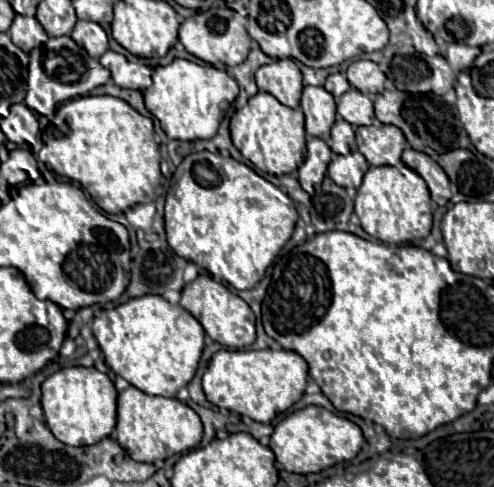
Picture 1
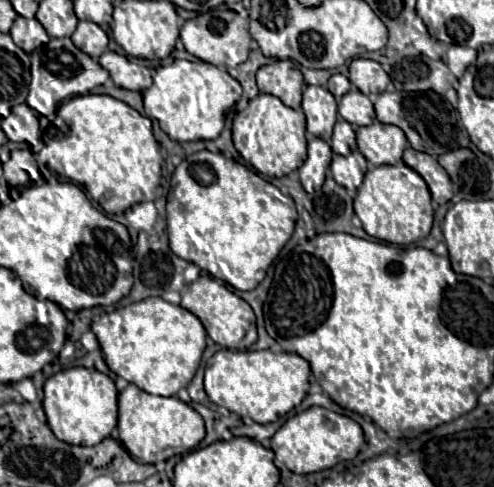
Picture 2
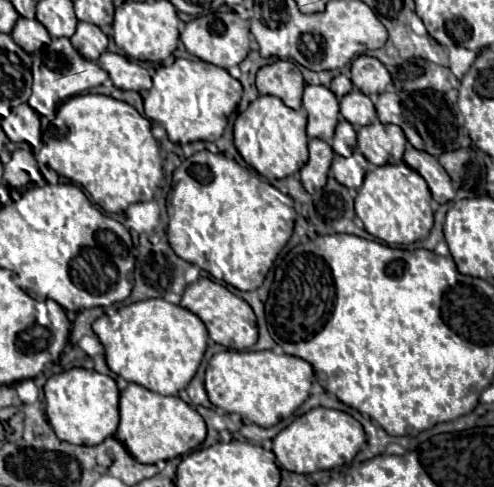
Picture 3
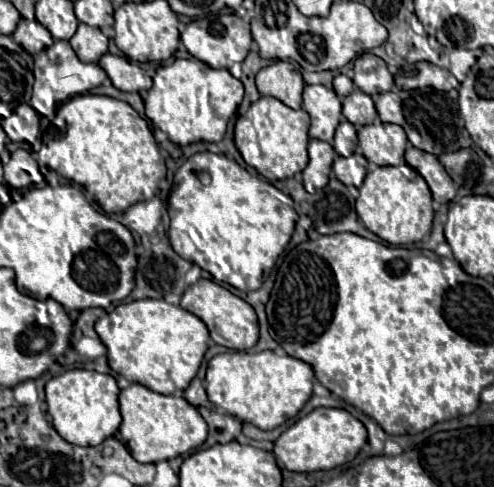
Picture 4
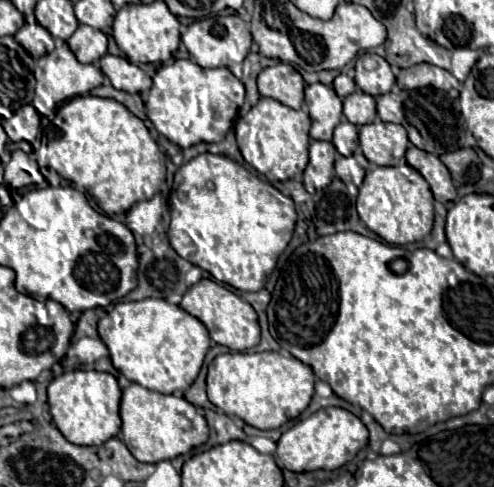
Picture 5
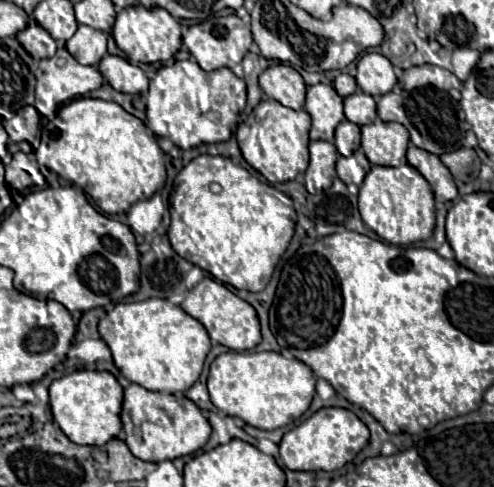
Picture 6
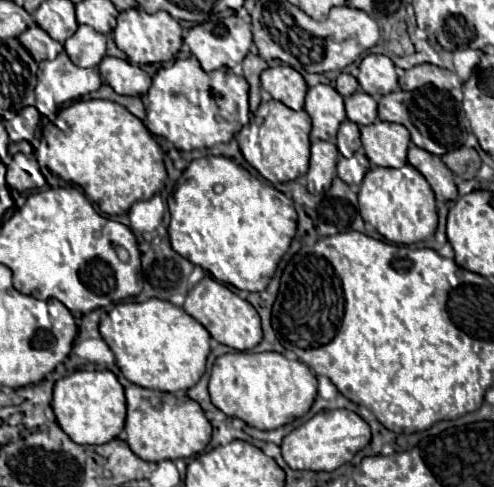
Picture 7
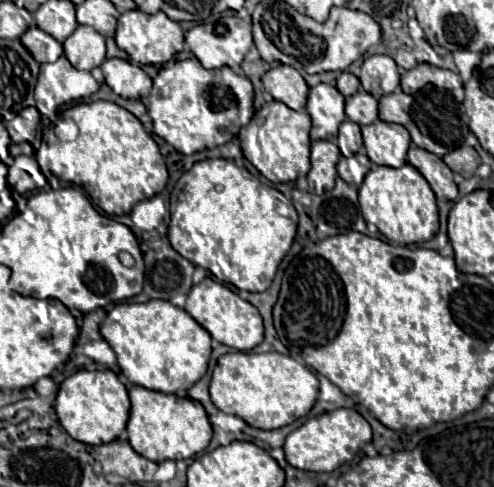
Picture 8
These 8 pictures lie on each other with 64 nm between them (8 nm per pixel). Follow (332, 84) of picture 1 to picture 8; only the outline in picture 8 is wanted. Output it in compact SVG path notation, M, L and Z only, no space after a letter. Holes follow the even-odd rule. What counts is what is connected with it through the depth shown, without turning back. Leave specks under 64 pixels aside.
M342 72L338 76L336 88L342 92L342 96L352 96L352 94L356 94L360 90L360 80L350 72Z

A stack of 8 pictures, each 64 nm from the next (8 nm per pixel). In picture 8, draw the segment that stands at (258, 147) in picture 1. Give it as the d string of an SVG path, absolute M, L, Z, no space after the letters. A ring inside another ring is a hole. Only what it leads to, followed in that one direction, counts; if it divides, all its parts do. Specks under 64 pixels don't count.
M272 100L256 110L250 124L240 134L240 146L246 160L270 182L294 182L300 174L306 176L310 170L310 116L306 110L290 110L286 104Z

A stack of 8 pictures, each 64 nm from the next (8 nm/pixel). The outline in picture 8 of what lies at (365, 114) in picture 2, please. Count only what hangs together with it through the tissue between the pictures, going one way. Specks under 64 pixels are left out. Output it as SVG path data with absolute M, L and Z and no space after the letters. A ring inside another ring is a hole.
M360 90L346 98L346 116L356 124L372 124L378 118L378 102L372 94Z

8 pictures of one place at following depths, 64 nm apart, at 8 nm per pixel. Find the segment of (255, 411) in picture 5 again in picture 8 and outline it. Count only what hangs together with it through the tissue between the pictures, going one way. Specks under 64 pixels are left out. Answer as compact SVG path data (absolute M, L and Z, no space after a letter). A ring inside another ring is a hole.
M228 352L218 358L210 396L216 408L260 430L276 430L306 416L318 398L318 378L300 362L280 352Z

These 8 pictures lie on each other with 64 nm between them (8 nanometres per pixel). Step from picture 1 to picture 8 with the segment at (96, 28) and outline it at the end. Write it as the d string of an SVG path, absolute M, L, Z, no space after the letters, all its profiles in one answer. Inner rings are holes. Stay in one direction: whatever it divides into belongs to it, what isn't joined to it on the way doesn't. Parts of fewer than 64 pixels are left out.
M78 26L64 42L64 54L74 68L92 70L106 58L104 36L98 34L92 26Z

